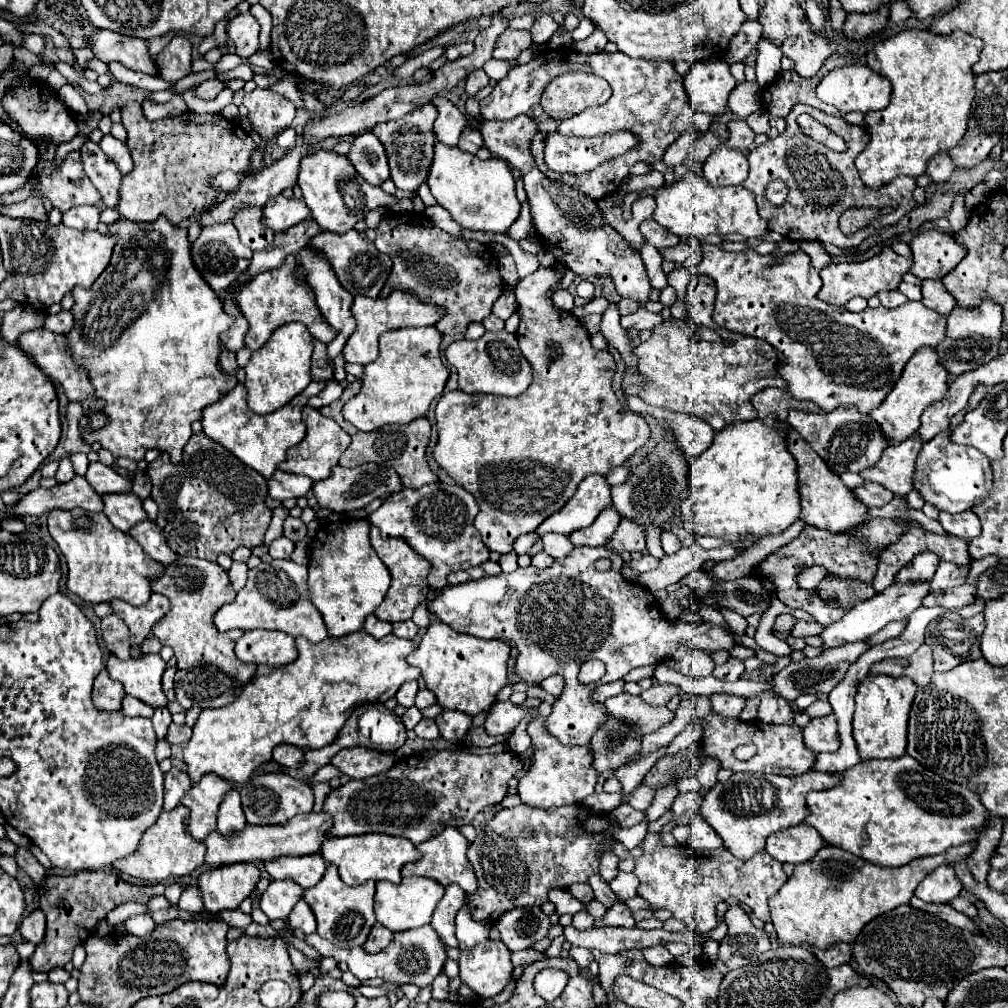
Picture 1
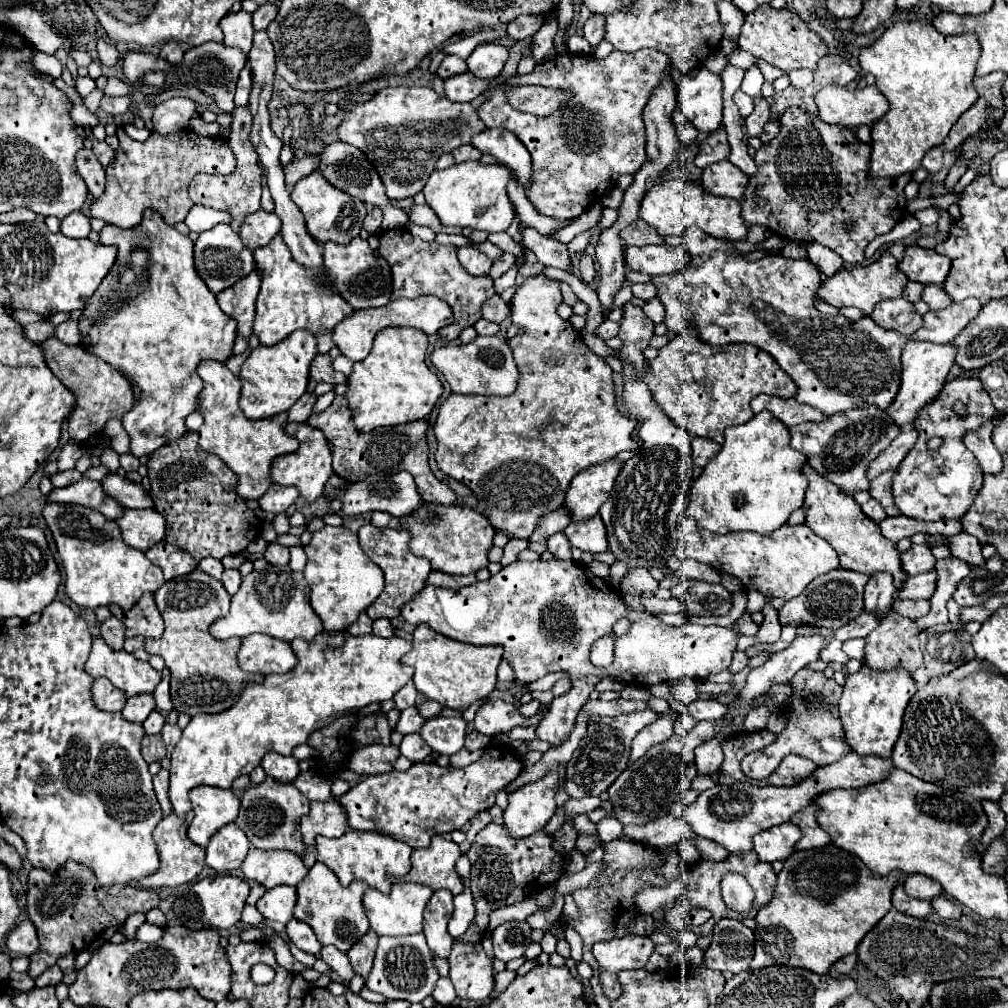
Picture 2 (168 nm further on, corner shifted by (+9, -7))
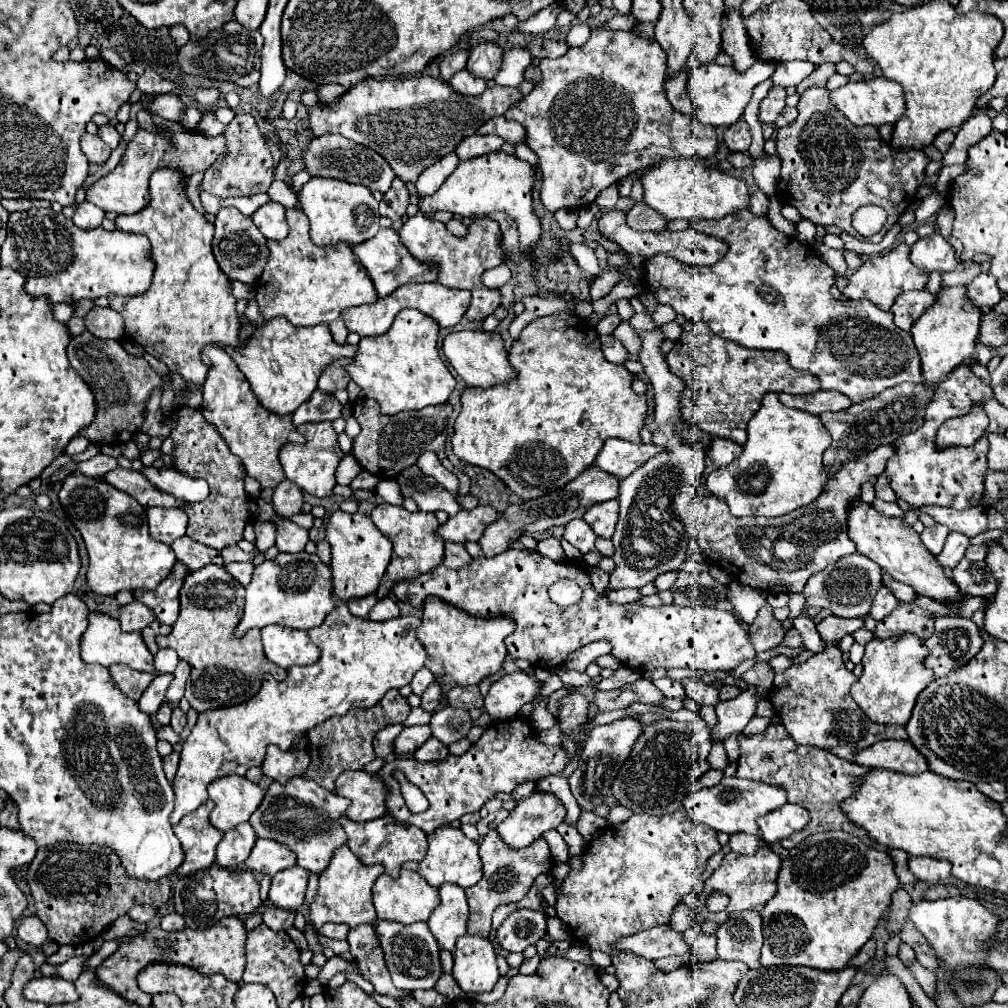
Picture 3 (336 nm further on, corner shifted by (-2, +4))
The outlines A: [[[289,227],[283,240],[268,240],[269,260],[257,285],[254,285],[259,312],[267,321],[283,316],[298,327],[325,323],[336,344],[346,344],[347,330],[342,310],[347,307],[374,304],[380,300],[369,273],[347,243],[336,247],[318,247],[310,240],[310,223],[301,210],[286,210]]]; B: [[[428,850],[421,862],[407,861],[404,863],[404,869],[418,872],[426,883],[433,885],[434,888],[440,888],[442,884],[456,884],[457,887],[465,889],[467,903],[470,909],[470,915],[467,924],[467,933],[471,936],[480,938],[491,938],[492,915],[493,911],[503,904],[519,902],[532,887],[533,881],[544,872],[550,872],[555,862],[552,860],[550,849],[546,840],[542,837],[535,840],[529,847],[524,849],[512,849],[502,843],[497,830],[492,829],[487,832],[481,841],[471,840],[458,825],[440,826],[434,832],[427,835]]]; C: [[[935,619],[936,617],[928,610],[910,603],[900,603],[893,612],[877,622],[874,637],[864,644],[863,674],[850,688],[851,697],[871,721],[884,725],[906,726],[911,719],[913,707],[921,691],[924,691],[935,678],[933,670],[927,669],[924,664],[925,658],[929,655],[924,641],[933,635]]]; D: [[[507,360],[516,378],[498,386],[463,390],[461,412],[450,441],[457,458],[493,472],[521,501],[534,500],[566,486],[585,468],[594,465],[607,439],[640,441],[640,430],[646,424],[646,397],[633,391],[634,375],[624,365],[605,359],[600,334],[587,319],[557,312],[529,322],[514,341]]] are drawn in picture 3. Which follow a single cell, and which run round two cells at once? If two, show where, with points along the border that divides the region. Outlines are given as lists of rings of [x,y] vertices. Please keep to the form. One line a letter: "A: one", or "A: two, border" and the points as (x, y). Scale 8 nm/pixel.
A: one
B: two, border (478, 841), (477, 851), (481, 861), (482, 875), (475, 883), (465, 889)
C: two, border (874, 637), (888, 637), (911, 632), (915, 633), (923, 641)
D: one

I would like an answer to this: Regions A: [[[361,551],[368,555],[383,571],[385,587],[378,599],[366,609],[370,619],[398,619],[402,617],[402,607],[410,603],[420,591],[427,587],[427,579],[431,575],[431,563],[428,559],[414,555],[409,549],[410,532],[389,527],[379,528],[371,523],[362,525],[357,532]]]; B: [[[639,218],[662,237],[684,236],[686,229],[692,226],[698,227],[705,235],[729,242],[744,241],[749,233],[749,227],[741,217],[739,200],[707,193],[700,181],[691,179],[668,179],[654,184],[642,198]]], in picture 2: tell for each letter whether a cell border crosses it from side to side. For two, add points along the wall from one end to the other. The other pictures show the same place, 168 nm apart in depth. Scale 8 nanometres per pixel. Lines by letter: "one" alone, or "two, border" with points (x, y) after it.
A: one
B: one

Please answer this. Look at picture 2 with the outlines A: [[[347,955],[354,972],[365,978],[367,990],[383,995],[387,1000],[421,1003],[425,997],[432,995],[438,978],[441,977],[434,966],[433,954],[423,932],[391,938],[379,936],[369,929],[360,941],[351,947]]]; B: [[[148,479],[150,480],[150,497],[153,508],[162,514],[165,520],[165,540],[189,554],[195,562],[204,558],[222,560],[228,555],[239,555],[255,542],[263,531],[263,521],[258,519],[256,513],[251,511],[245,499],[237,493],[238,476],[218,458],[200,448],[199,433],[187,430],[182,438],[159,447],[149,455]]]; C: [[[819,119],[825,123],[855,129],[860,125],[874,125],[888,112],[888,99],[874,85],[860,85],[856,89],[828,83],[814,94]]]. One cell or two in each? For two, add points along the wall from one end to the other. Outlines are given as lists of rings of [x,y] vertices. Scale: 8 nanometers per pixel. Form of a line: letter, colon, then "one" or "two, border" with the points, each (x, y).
A: two, border (379, 936), (372, 965), (365, 978)
B: one
C: one

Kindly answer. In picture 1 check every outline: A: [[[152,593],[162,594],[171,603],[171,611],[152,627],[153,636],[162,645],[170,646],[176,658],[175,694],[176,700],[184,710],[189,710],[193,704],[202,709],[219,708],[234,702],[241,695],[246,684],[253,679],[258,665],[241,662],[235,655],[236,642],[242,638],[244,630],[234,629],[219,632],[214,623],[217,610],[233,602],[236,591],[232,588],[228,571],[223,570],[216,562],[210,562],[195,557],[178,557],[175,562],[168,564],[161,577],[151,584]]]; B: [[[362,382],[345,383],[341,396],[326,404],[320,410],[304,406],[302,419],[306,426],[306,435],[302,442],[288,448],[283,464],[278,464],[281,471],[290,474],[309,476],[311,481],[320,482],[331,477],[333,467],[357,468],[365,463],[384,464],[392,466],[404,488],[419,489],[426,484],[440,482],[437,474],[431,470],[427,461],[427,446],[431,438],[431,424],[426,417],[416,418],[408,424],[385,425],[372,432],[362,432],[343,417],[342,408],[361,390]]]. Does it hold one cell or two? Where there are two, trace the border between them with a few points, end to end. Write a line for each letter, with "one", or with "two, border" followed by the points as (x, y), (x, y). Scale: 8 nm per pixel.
A: one
B: two, border (319, 410), (321, 414), (330, 417), (350, 438), (349, 444), (338, 459), (339, 464)

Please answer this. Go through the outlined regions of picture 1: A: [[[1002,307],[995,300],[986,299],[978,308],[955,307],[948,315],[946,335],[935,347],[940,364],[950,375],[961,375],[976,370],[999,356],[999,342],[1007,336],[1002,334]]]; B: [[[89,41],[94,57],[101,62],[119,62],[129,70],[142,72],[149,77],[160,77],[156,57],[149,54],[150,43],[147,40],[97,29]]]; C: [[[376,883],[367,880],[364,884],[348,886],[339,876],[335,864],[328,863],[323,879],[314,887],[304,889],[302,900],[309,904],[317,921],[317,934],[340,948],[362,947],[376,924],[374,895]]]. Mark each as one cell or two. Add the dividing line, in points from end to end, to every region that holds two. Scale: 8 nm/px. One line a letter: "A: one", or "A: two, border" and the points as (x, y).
A: one
B: one
C: one

